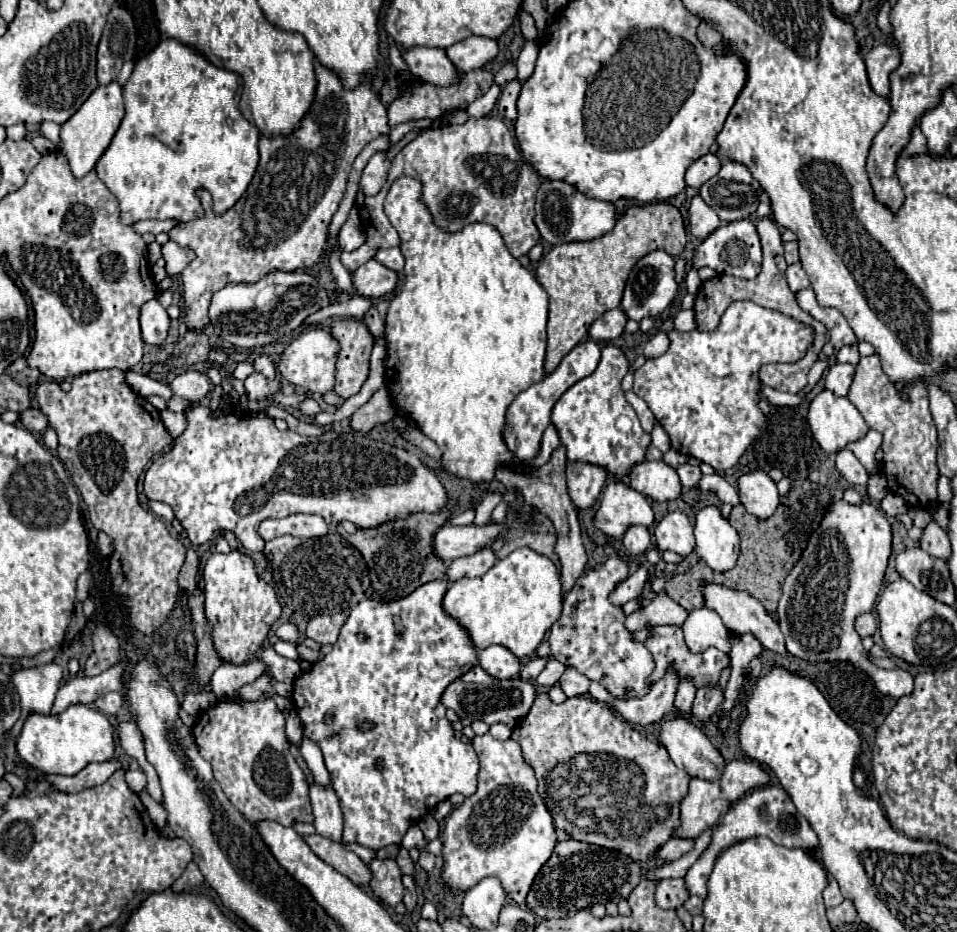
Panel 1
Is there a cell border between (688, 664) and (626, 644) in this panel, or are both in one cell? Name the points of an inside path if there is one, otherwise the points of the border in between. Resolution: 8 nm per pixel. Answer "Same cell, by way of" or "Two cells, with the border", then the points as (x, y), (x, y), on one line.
Two cells, with the border (644, 642), (644, 645), (654, 656), (655, 661), (654, 672), (649, 678), (651, 684)

